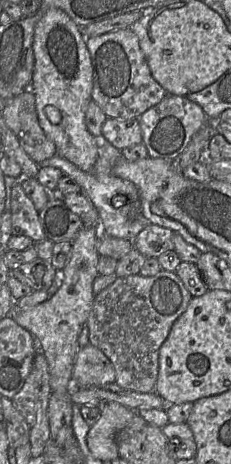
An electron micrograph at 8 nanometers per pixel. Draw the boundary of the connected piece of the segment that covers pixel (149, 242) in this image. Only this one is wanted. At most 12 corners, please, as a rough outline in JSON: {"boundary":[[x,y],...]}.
{"boundary":[[149,224],[133,240],[146,258],[174,250],[175,231]]}

